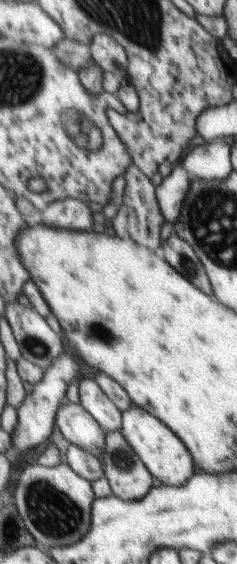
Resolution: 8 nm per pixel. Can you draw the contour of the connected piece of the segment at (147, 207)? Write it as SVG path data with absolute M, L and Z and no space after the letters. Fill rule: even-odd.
M131 164L123 176L126 181L123 204L115 216L110 219L112 235L117 235L121 239L131 239L137 245L140 245L137 242L139 241L141 245L147 245L152 250L161 249L161 229L163 229L164 218L157 199L158 181L147 177L135 164Z

